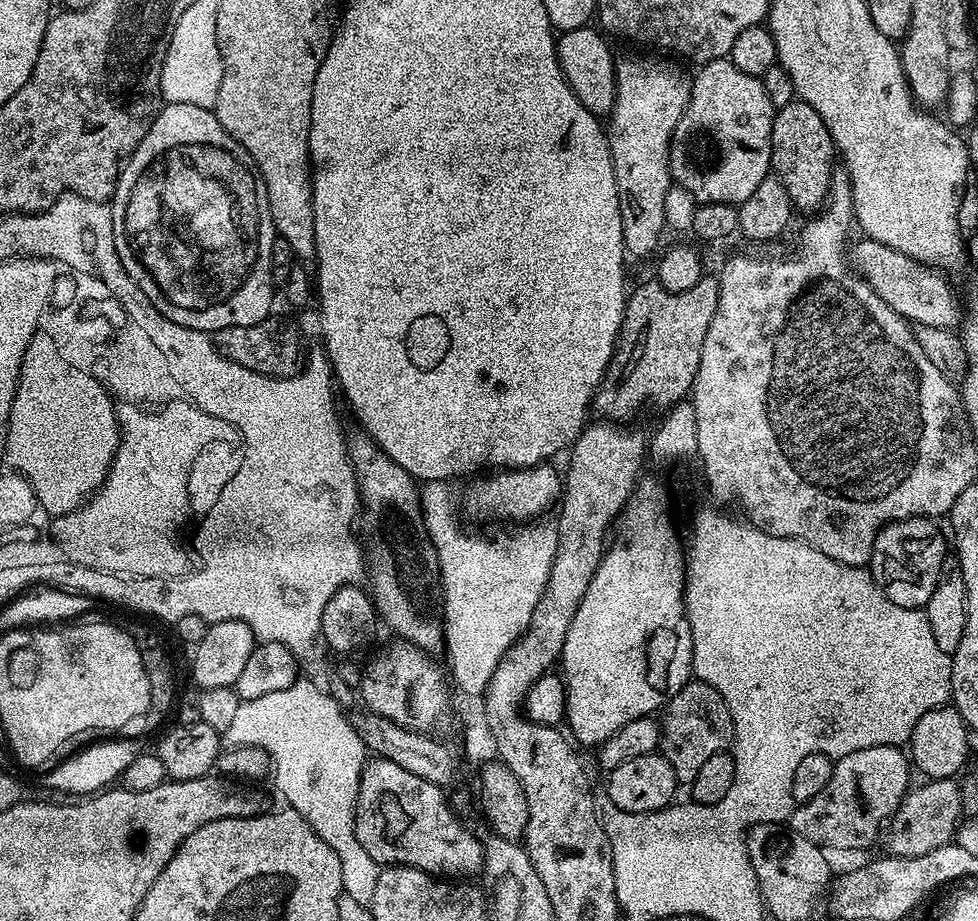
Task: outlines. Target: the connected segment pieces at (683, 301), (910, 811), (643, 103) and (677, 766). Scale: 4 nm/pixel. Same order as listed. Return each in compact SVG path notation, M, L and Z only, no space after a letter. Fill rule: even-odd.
M706 274L694 286L694 290L686 290L682 294L668 292L658 282L644 284L641 288L631 289L624 306L624 321L620 334L616 337L616 350L594 397L595 411L600 411L605 421L632 422L636 415L648 403L657 404L663 410L671 409L681 403L691 393L698 368L702 362L702 342L706 342L706 330L710 330L710 322L714 322L714 314L718 310L719 279L715 275Z
M955 779L931 780L918 788L913 787L904 796L889 825L889 853L900 857L918 857L942 847L953 839L961 813L961 785Z
M632 56L616 62L616 101L610 113L612 128L607 129L608 145L612 147L614 178L620 191L620 213L624 227L624 251L629 257L648 256L660 244L660 231L666 225L666 194L673 187L668 155L672 149L672 135L682 118L692 93L689 73L684 73L677 61L659 60L656 56Z
M689 680L686 687L678 690L678 694L674 694L674 698L662 709L659 751L676 771L676 779L681 785L691 785L706 761L712 755L725 751L733 740L730 706L726 706L722 694L704 680Z

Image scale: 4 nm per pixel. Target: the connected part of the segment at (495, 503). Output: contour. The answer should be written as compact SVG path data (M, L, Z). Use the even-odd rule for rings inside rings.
M551 463L536 464L532 468L514 468L511 470L500 470L495 474L484 474L468 488L468 493L462 500L462 512L468 516L473 516L476 520L520 520L516 522L532 522L540 516L552 503L555 505L562 496L562 476L552 469Z

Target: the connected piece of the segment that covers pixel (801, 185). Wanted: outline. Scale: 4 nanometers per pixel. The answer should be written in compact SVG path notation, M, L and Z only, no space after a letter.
M797 98L775 109L772 117L771 171L780 177L782 186L786 186L793 209L812 212L815 208L825 207L832 191L832 163L835 160L837 163L838 153L832 135L814 106Z

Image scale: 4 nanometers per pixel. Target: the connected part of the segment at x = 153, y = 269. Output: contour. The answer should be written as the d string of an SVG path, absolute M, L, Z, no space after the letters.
M165 103L163 107L155 113L154 119L149 123L148 133L144 135L142 142L128 157L124 167L120 169L119 191L121 193L128 192L128 201L124 204L123 239L124 236L128 239L133 254L140 259L140 264L148 271L149 278L160 287L161 294L176 307L167 309L166 312L166 315L174 322L209 334L215 334L226 326L261 324L263 320L269 319L273 315L272 294L274 294L274 287L271 274L271 248L274 246L277 234L272 221L266 186L260 176L260 171L256 169L256 164L250 158L248 151L220 125L215 111L199 108L193 104Z

